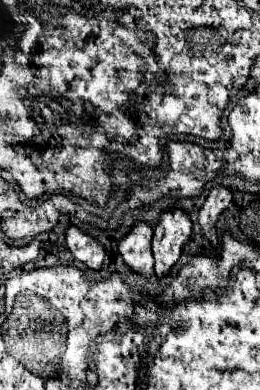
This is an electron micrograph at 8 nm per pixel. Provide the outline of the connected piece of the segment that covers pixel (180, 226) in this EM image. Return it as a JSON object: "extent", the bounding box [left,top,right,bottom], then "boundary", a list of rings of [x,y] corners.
{"extent":[152,209,192,277],"boundary":[[[172,209],[162,213],[160,223],[154,229],[152,253],[156,259],[156,275],[164,277],[178,263],[184,245],[192,233],[192,223],[188,213]]]}

